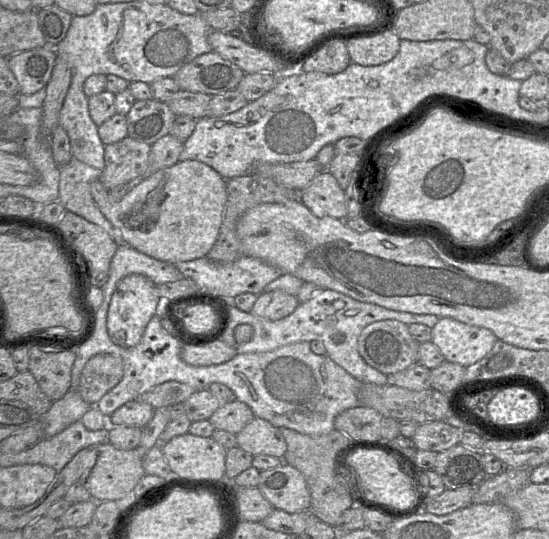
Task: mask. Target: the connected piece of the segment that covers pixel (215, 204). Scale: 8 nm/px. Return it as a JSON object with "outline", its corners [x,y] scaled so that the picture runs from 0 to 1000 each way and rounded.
{"outline":[[[359,297],[324,299],[268,323],[248,336],[219,373],[204,371],[199,354],[195,362],[179,384],[219,429],[226,449],[257,469],[311,490],[377,473],[397,440],[413,371],[412,332]]]}

